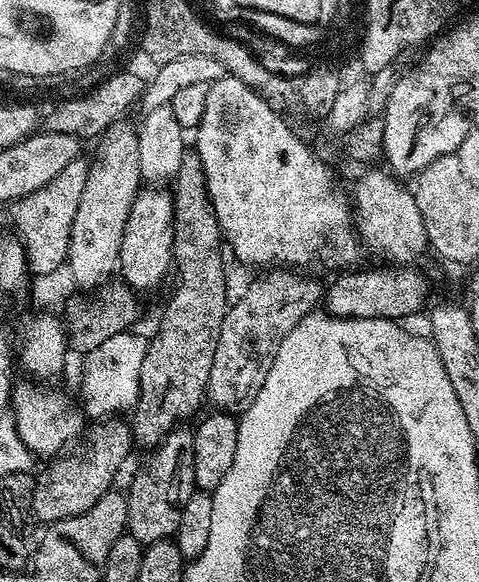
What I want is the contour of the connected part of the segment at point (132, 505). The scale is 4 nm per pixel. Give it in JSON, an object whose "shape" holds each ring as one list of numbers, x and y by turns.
{"shape":[[190,427,173,429,163,437,159,445,153,446,150,462,130,481,126,506,126,529,129,536,136,538,143,547,157,541,169,541,177,534,180,527,180,511,184,503,188,503,190,496,196,491,194,483,194,430]]}

